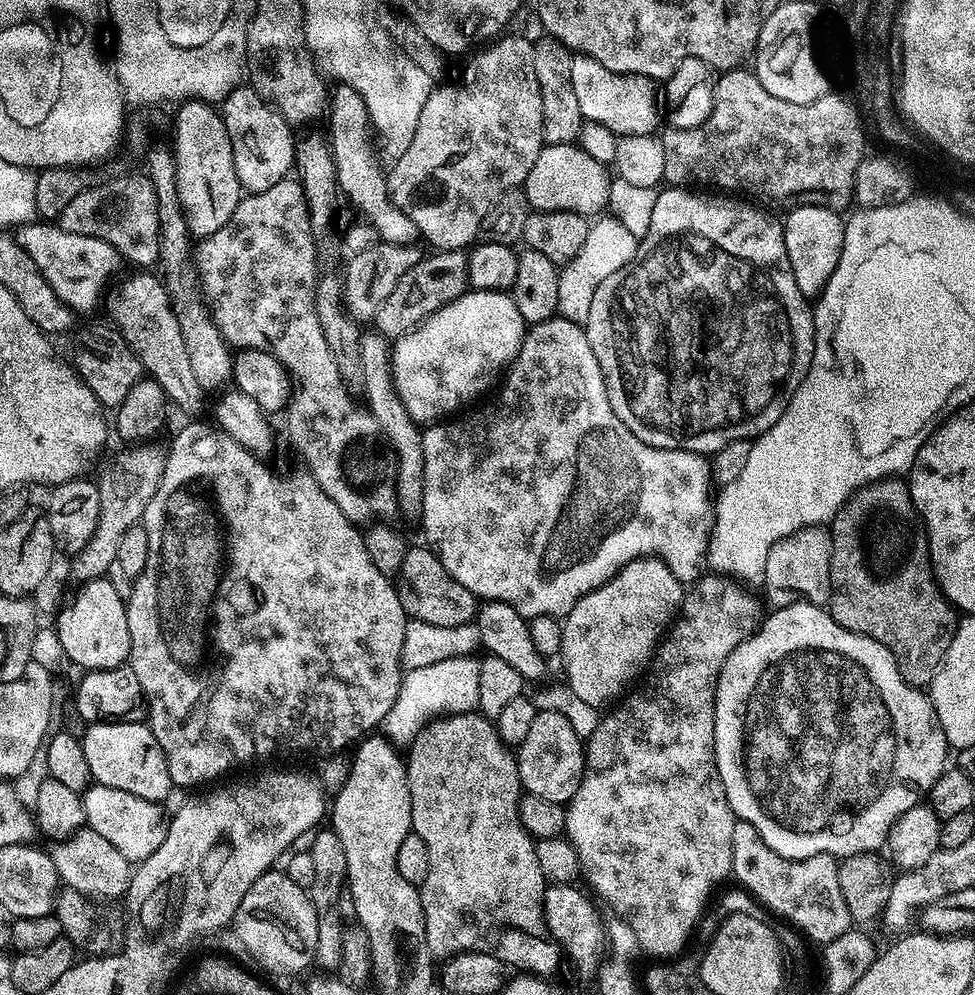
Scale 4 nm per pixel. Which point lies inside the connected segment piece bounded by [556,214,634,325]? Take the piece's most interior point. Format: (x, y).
(608, 246)

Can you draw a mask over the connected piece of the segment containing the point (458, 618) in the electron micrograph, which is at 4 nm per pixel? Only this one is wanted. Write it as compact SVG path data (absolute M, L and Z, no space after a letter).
M421 546L416 552L416 560L408 558L404 561L402 567L402 577L404 581L399 581L398 591L400 593L400 602L403 606L404 613L409 618L418 622L430 622L430 626L462 626L475 621L478 611L478 598L470 590L466 590L466 586L462 586L462 582L458 582L446 570L446 566L442 566L440 557L427 546Z

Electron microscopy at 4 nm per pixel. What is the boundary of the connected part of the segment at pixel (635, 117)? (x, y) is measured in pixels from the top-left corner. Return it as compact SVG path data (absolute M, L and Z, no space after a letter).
M576 54L571 67L571 81L584 120L602 122L602 126L616 133L617 137L650 136L657 131L656 123L662 120L662 108L658 103L657 85L649 76L606 70L602 62Z

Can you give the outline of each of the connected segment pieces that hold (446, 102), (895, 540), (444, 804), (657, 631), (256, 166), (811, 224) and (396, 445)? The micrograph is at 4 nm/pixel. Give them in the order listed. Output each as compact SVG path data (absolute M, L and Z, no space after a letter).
M507 36L483 49L485 52L476 60L472 80L458 88L433 87L422 106L413 141L405 153L395 157L393 164L396 165L387 169L388 197L393 206L414 222L417 233L423 239L425 236L433 244L433 249L467 249L480 236L482 222L494 202L512 188L523 185L526 174L530 174L540 149L545 145L542 94L534 74L535 43L524 36Z
M883 478L873 480L871 484L856 489L852 496L842 505L830 521L830 535L832 537L832 553L830 554L828 566L828 583L830 592L826 605L827 611L831 612L834 622L851 632L862 634L866 638L874 638L890 650L890 654L896 659L898 670L902 678L908 684L913 684L915 688L923 689L931 685L934 674L940 669L940 664L944 660L946 650L956 633L958 623L957 609L953 608L952 603L940 591L939 584L936 583L936 574L932 570L932 560L928 556L928 538L922 527L922 521L917 513L916 507L912 505L912 495L908 492L908 485L900 478Z
M479 711L463 712L462 714L447 715L435 720L429 720L424 729L414 737L406 752L406 767L408 770L408 785L410 786L410 806L412 807L412 831L426 842L426 850L430 854L430 874L426 874L426 882L419 885L418 891L422 902L422 914L426 926L426 942L433 953L474 952L477 950L490 950L492 955L500 961L501 965L513 964L521 968L521 973L531 974L536 978L548 978L548 975L560 964L562 949L557 940L552 937L548 923L544 920L544 889L546 881L542 870L538 867L538 854L533 837L521 827L516 807L520 804L522 789L520 775L516 765L515 755L506 747L497 732L497 725L489 717Z
M641 558L631 560L601 588L581 598L562 620L559 659L564 660L570 691L595 709L607 700L615 701L625 691L623 688L645 671L666 629L679 613L684 594L685 589L663 562Z
M241 86L234 89L222 101L222 115L226 134L230 134L236 177L245 193L270 190L270 186L285 179L293 171L297 145L297 141L292 140L293 129L263 96L258 95L255 87Z
M802 206L791 209L783 217L784 241L786 242L786 258L790 262L790 270L794 282L805 298L819 297L824 291L826 282L830 282L830 274L838 266L838 258L844 245L845 217L829 208L818 206Z
M365 331L360 337L362 377L365 379L363 399L368 399L367 411L376 419L381 437L388 439L390 447L396 451L394 459L394 477L396 487L396 506L399 515L422 517L424 501L424 451L422 450L421 429L413 423L407 410L396 396L390 375L390 344L385 337L375 331Z

